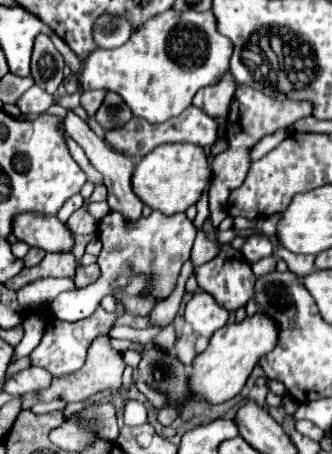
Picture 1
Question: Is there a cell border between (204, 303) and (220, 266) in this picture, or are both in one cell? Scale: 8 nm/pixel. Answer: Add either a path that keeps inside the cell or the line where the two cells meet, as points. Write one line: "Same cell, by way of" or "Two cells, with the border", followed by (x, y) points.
Two cells, with the border (201, 291), (208, 292), (208, 294), (210, 294), (210, 296), (213, 296), (214, 300), (216, 300), (216, 302), (222, 308), (225, 308), (229, 312)

